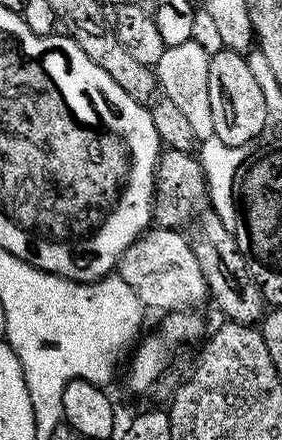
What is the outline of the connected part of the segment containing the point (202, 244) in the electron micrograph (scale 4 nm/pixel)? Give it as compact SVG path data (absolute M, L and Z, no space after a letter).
M212 209L202 211L187 232L188 242L199 261L206 280L210 299L225 314L228 321L254 325L265 313L263 293L248 272L248 265L241 255L234 233L221 223L221 218Z

